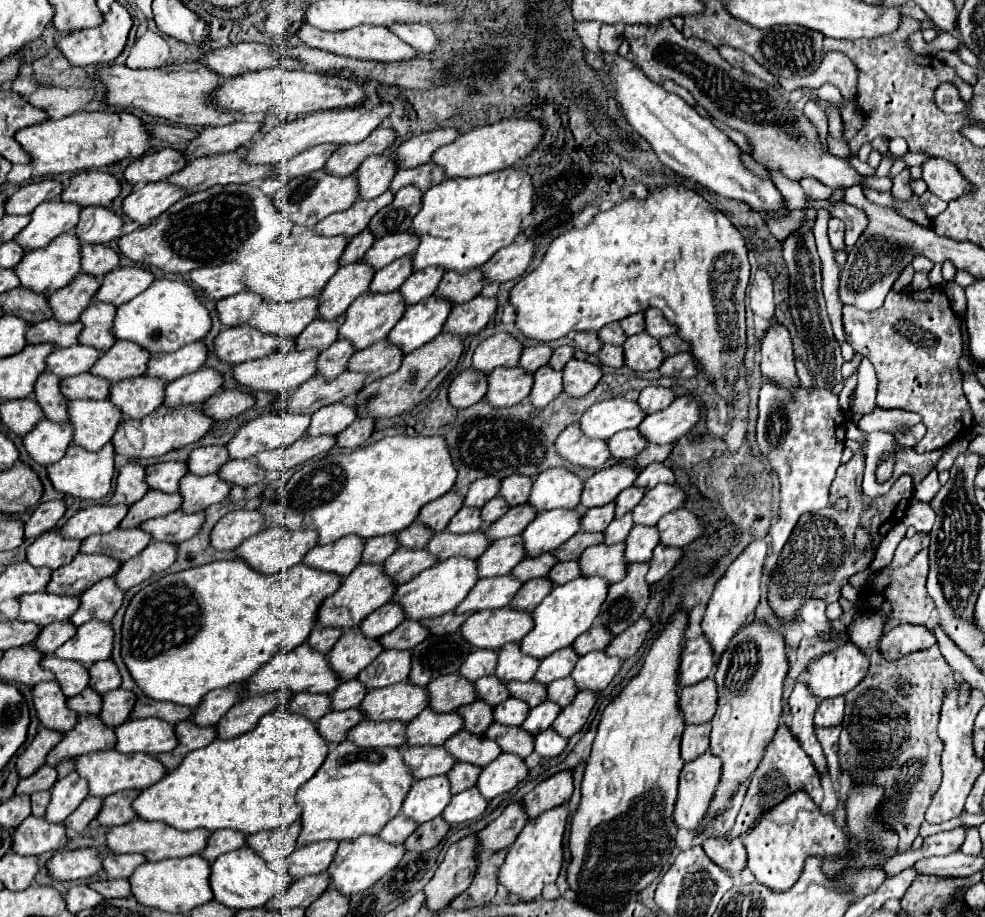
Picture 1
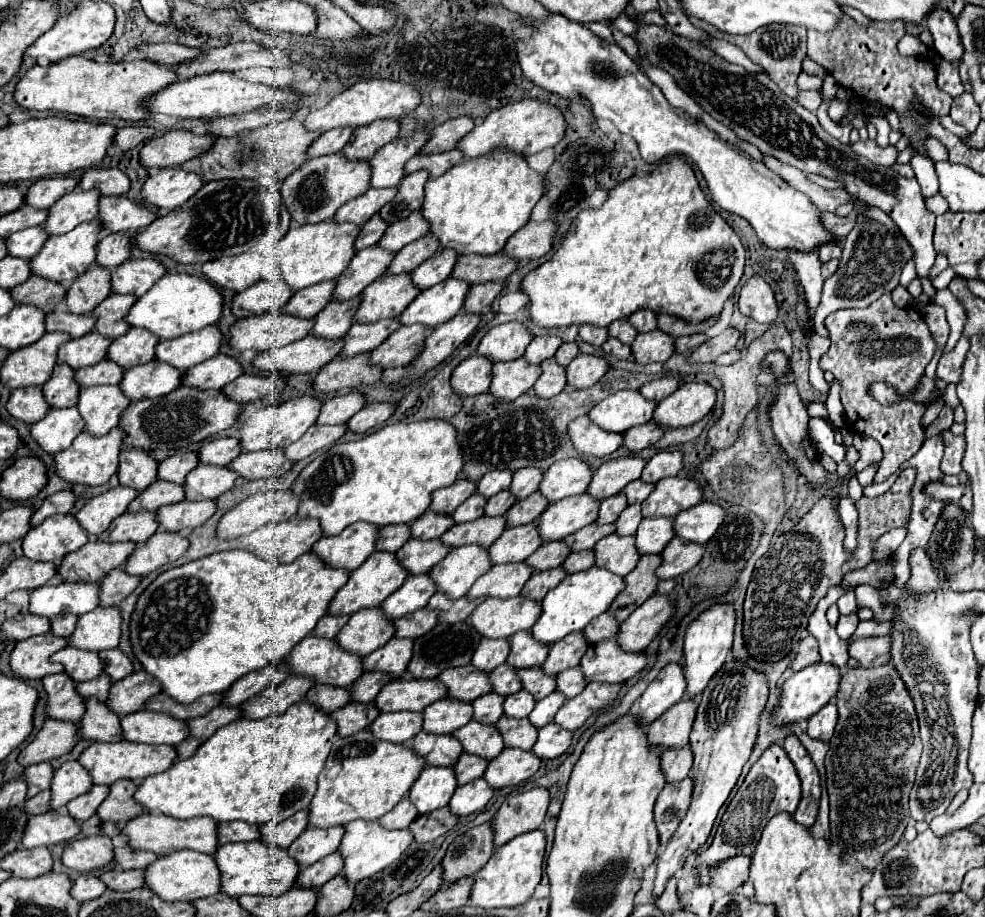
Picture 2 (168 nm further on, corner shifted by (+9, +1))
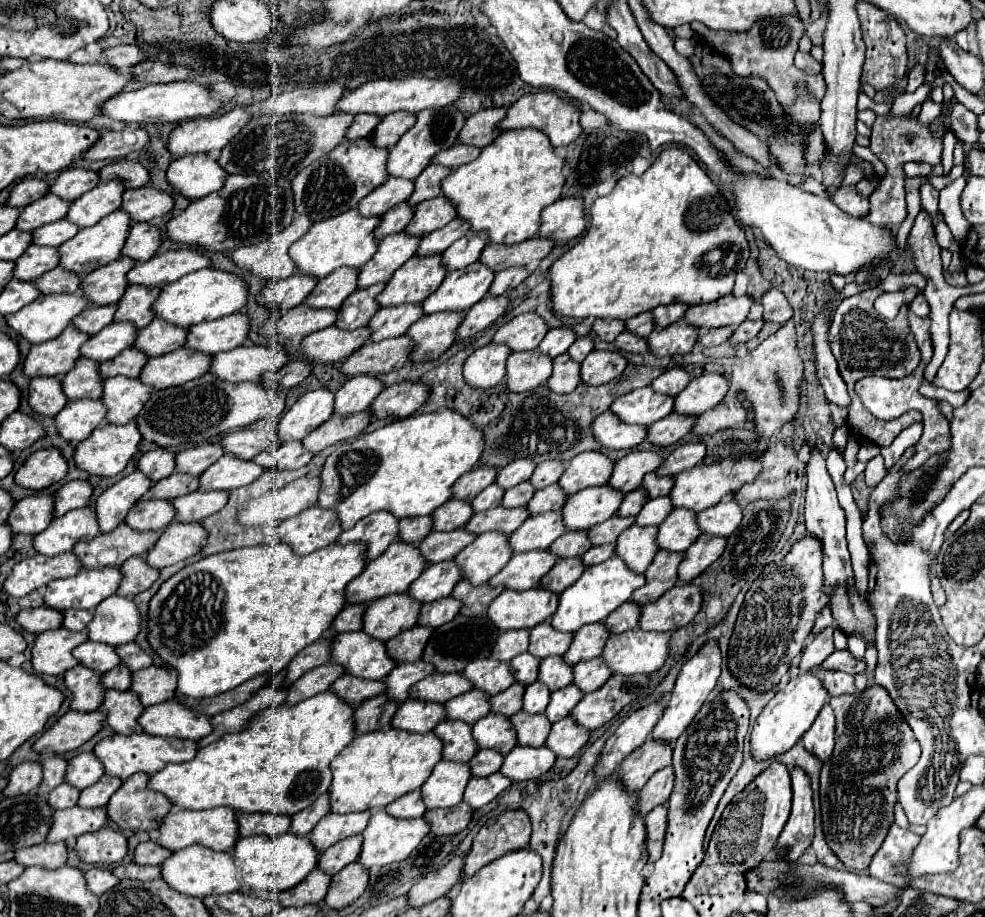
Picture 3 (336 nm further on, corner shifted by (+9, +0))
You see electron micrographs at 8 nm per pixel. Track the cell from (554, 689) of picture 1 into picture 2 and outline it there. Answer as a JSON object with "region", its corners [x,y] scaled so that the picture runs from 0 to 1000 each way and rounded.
{"region":[[[578,728],[565,735],[565,755],[574,757],[576,761],[584,761],[588,755],[592,755],[594,748],[596,744],[590,728]]]}

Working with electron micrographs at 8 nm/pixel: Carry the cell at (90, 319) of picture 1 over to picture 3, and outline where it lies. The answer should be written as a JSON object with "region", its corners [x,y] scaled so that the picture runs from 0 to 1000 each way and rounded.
{"region":[[[133,311],[125,324],[119,330],[117,339],[117,352],[135,352],[139,359],[145,359],[147,354],[153,352],[155,341],[153,341],[153,330],[159,326],[161,315],[153,313],[143,313],[143,311]]]}

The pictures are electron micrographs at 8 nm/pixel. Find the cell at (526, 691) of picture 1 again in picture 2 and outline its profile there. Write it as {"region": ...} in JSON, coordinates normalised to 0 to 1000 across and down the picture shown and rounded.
{"region":[[[547,726],[535,728],[535,731],[527,731],[527,737],[531,742],[531,750],[535,755],[539,755],[543,759],[543,763],[551,763],[559,755],[563,755],[563,748],[565,748],[563,737],[553,735]]]}

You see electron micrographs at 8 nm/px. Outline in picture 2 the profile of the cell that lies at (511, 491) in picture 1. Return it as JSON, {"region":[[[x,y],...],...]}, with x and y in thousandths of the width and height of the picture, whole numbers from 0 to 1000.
{"region":[[[543,508],[529,510],[529,513],[523,515],[517,534],[525,541],[525,545],[531,545],[537,539],[541,539],[543,534],[547,534],[549,523],[551,523],[551,513],[549,510],[543,510]]]}

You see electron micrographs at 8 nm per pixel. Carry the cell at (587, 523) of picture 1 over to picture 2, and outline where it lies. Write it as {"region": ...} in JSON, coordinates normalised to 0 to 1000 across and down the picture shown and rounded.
{"region":[[[632,537],[626,539],[626,541],[614,543],[610,547],[610,554],[608,554],[606,571],[620,571],[620,569],[624,569],[635,554],[637,554],[637,541]]]}

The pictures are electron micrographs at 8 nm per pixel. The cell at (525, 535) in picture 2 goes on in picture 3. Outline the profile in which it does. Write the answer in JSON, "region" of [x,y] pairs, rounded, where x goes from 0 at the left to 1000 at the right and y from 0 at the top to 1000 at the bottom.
{"region":[[[557,557],[551,562],[539,562],[527,577],[517,583],[517,597],[521,603],[553,601],[557,594],[574,581],[568,557]]]}

